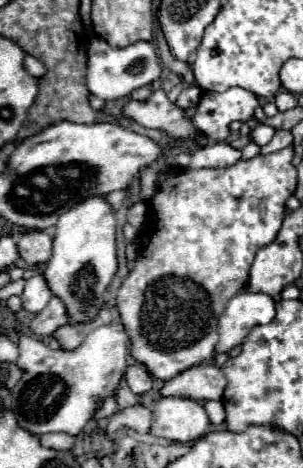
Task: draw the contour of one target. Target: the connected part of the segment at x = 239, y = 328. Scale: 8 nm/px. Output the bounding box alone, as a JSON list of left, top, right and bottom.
[216,293,276,353]

